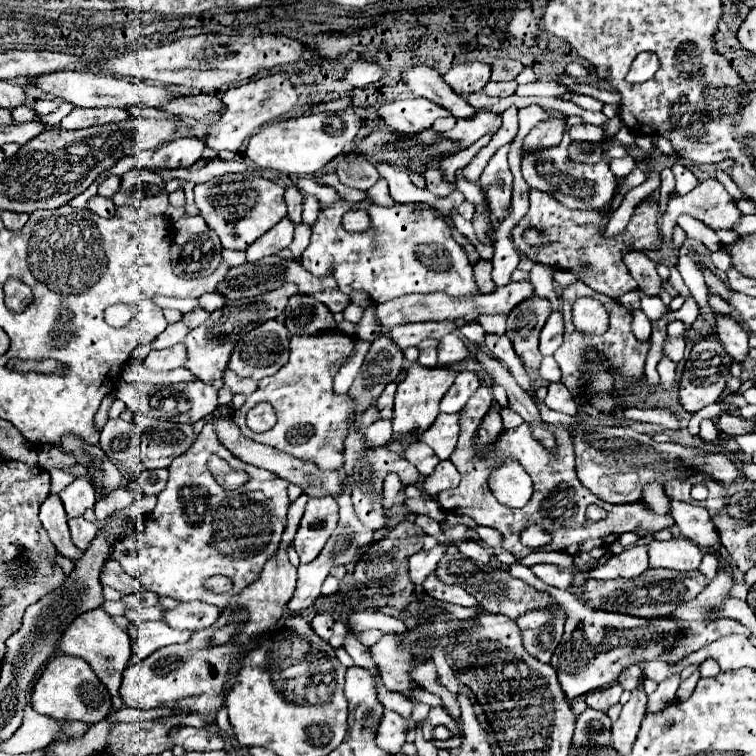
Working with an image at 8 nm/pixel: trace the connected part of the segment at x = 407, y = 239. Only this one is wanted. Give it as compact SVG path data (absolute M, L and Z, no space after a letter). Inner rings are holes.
M338 201L322 209L312 227L310 245L302 253L302 265L316 277L326 277L330 273L342 293L364 289L374 303L384 303L410 293L442 291L452 297L478 293L468 255L452 239L448 225L440 217L420 213L410 205L380 207L366 201ZM358 207L368 211L372 225L362 233L348 233L342 229L340 219L348 209Z

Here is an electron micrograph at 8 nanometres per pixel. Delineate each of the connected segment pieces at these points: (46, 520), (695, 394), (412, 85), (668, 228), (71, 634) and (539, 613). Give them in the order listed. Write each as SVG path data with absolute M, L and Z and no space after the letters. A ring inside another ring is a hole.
M50 495L42 507L40 507L40 521L44 529L48 531L50 541L56 545L58 553L68 557L72 563L82 557L82 551L76 549L70 541L70 529L68 529L68 517L64 513L64 505L58 495Z
M704 339L696 343L690 351L690 357L686 361L682 379L680 379L680 403L686 411L696 413L702 407L716 403L726 387L726 381L730 379L730 363L732 357L724 351L724 347L718 343L718 339Z
M408 65L406 69L402 69L400 77L414 95L438 103L440 107L448 109L456 119L468 119L476 113L476 109L460 95L456 95L442 79L442 75L428 65Z
M706 179L704 183L700 183L694 191L690 191L688 195L676 195L672 193L670 199L668 199L668 207L666 211L660 215L660 237L662 237L662 243L668 245L672 241L672 233L674 233L674 227L676 227L676 219L680 215L692 215L696 219L702 219L710 229L718 231L718 229L734 229L734 225L740 221L742 217L742 211L736 207L734 199L730 197L730 193L724 189L724 185L718 181L718 179Z
M92 609L92 611L86 611L82 615L78 615L70 627L64 631L62 639L60 639L60 645L58 649L66 655L74 655L74 657L82 657L90 667L92 671L96 673L96 677L106 685L106 689L110 691L112 695L112 709L118 711L124 707L122 699L120 699L120 681L122 681L122 671L126 669L128 665L128 659L130 659L130 637L124 629L120 629L112 617L102 609Z
M556 605L556 609L530 609L516 619L524 635L524 647L528 653L548 663L560 637L564 633L566 611Z

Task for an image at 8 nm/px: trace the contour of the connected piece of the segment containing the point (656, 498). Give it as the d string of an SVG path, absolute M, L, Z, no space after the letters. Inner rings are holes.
M646 485L646 489L642 491L642 499L648 499L648 505L652 505L652 511L656 513L668 513L668 497L664 493L662 485Z

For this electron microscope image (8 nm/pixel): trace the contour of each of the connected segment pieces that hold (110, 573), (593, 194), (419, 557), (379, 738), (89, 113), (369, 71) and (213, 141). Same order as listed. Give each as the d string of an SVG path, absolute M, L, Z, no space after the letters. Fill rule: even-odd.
M108 559L104 563L102 573L100 573L100 581L102 581L102 585L118 589L122 595L142 593L144 591L144 587L140 585L140 581L136 581L134 577L128 577L128 573L124 573L124 569L120 567L120 563L114 561L114 559Z
M568 131L564 133L564 139L558 147L552 149L542 149L534 155L526 155L522 159L522 175L526 179L526 183L532 189L544 191L552 197L556 197L556 201L560 201L562 205L566 205L568 209L594 209L600 211L604 209L616 187L618 187L618 179L616 175L610 171L608 161L600 161L594 165L584 165L584 163L572 163L568 159L568 145L572 143Z
M436 545L434 549L430 551L418 551L414 553L410 559L408 559L408 575L412 579L414 585L422 585L424 579L434 573L438 561L442 559L442 555L446 553L446 547L444 545Z
M384 711L384 717L376 733L376 743L388 755L398 755L406 743L406 733L406 721L394 711Z
M74 109L70 115L66 115L60 123L62 129L84 129L94 125L106 125L124 121L130 117L130 111L126 109Z
M356 61L352 63L352 67L344 73L344 79L352 85L352 87L366 87L370 83L376 83L384 77L384 71L368 61Z
M276 71L276 73L264 75L264 77L256 79L256 81L250 81L250 83L228 89L222 95L222 101L226 105L226 111L224 111L224 115L220 117L220 121L216 125L208 127L206 145L210 149L214 149L214 151L222 151L222 149L238 151L242 141L252 137L254 133L258 133L264 125L268 125L268 123L272 123L276 119L288 117L288 113L292 111L292 107L298 101L298 93L296 93L288 73Z

